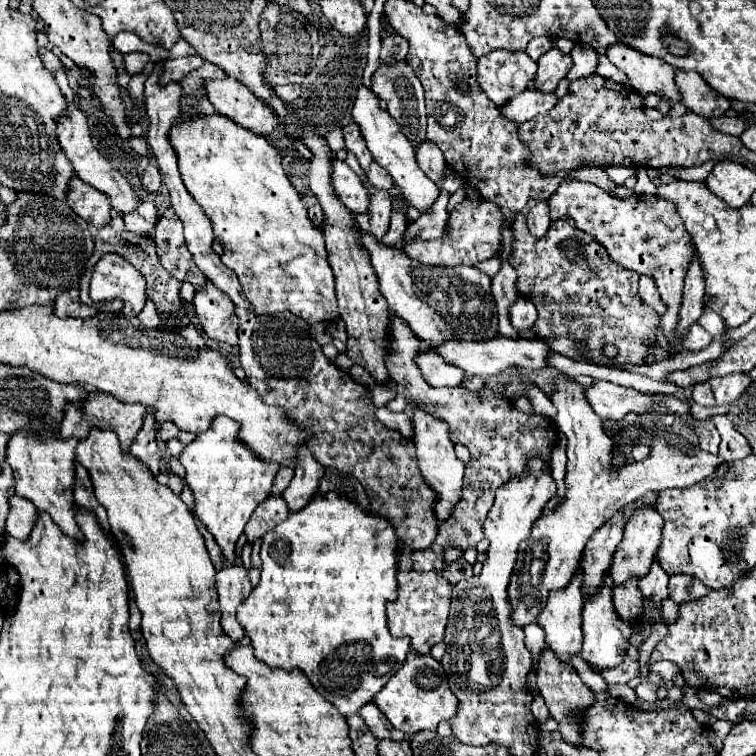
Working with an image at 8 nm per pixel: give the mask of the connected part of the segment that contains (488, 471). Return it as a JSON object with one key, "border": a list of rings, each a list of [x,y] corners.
{"border":[[[392,317],[392,323],[390,323],[390,333],[392,333],[392,341],[390,341],[390,361],[388,361],[388,367],[390,367],[390,377],[394,377],[394,381],[400,385],[400,389],[408,391],[410,399],[418,405],[422,405],[428,413],[434,413],[434,417],[442,417],[444,421],[448,421],[450,425],[450,437],[454,437],[456,443],[462,443],[468,447],[472,459],[466,463],[466,473],[464,473],[464,489],[462,489],[462,497],[458,501],[458,505],[452,509],[454,513],[442,521],[440,529],[438,529],[438,537],[434,539],[434,545],[430,545],[424,553],[422,551],[412,551],[410,553],[410,559],[412,559],[412,567],[416,571],[424,571],[424,569],[430,569],[430,565],[434,569],[438,569],[438,573],[442,573],[442,577],[446,577],[452,585],[456,585],[458,581],[466,579],[466,577],[472,577],[472,565],[466,563],[462,557],[454,563],[448,563],[446,557],[444,557],[444,551],[446,547],[460,547],[462,551],[474,547],[480,537],[482,537],[482,523],[494,503],[494,493],[498,487],[502,487],[502,483],[510,481],[512,477],[518,477],[522,473],[526,473],[526,465],[532,457],[540,457],[544,463],[550,461],[550,455],[556,447],[556,441],[558,441],[558,431],[556,431],[556,425],[550,421],[550,419],[544,419],[542,415],[526,415],[522,411],[518,411],[514,407],[514,403],[510,403],[508,399],[504,397],[496,397],[490,389],[484,391],[484,395],[474,395],[470,393],[468,389],[464,387],[458,387],[458,389],[434,389],[430,387],[422,373],[420,373],[420,367],[416,363],[416,353],[420,349],[420,341],[414,337],[414,333],[408,329],[408,325],[400,319],[400,317]]]}

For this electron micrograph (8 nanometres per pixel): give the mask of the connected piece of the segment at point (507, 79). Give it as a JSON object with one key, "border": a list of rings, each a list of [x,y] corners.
{"border":[[[494,49],[478,59],[478,83],[496,107],[526,89],[536,75],[536,61],[524,51]]]}

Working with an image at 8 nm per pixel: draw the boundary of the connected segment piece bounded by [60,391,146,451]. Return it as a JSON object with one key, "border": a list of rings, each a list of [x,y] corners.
{"border":[[[90,391],[90,393],[86,393],[86,399],[84,399],[84,401],[80,401],[80,403],[68,401],[68,403],[66,403],[66,407],[64,407],[64,417],[62,417],[62,421],[60,421],[60,435],[62,435],[64,439],[66,439],[66,437],[84,439],[84,437],[88,435],[90,425],[96,425],[96,427],[102,427],[102,429],[116,431],[118,437],[120,437],[120,443],[122,443],[122,451],[130,451],[130,445],[132,445],[136,433],[138,433],[140,427],[142,427],[144,413],[146,413],[146,409],[142,409],[142,405],[138,405],[138,403],[128,405],[128,403],[116,401],[114,397],[108,397],[108,395],[102,393],[102,391]]]}

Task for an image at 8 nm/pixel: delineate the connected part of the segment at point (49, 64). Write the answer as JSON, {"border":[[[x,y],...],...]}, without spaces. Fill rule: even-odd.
{"border":[[[40,49],[38,53],[40,53],[40,59],[42,59],[44,67],[46,67],[52,75],[56,75],[56,71],[58,71],[58,69],[62,69],[66,75],[70,73],[70,69],[68,69],[68,67],[64,67],[64,63],[62,63],[62,61],[60,61],[60,59],[50,51],[50,49]]]}

